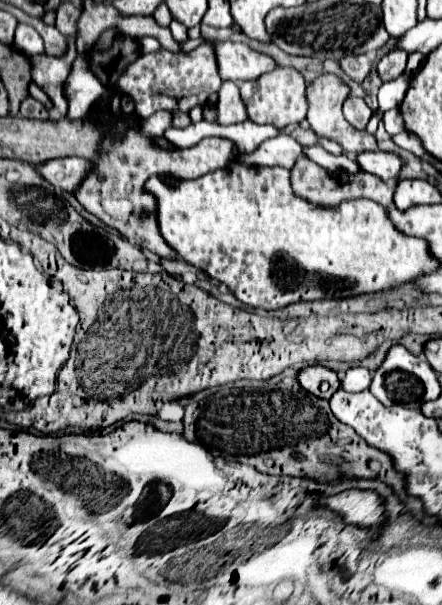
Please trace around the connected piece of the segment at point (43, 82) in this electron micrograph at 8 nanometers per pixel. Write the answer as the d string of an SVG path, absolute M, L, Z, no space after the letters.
M68 38L68 52L62 58L54 58L48 54L38 54L38 56L30 56L32 62L32 80L46 92L50 94L50 100L54 104L54 108L66 116L68 104L66 98L58 92L64 86L64 80L68 78L70 70L72 70L72 62L78 56L76 54L76 46L74 46L74 38Z

